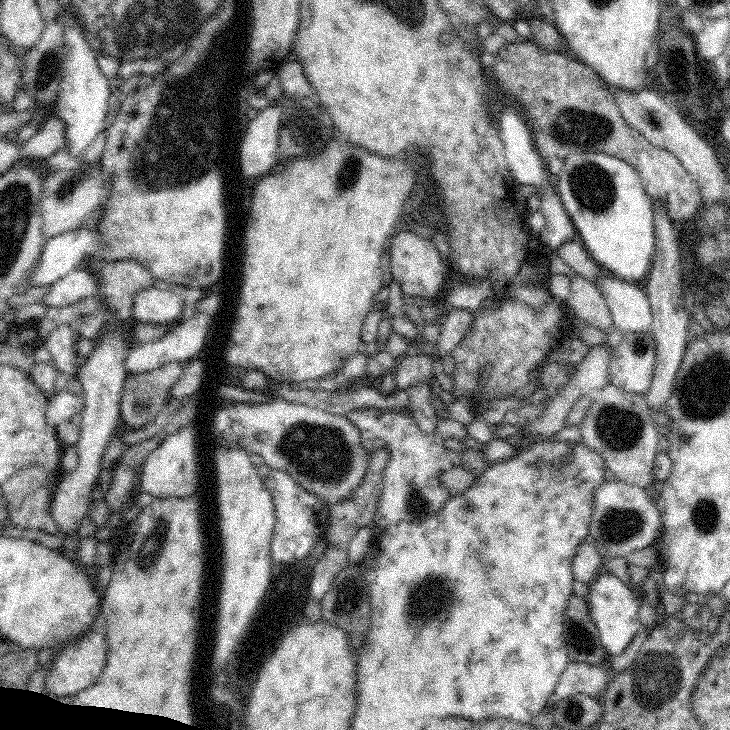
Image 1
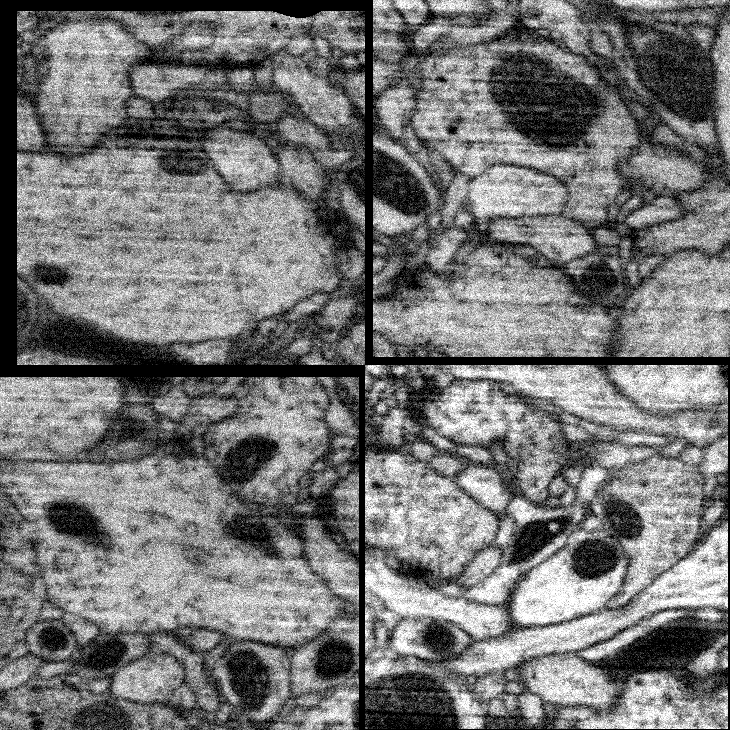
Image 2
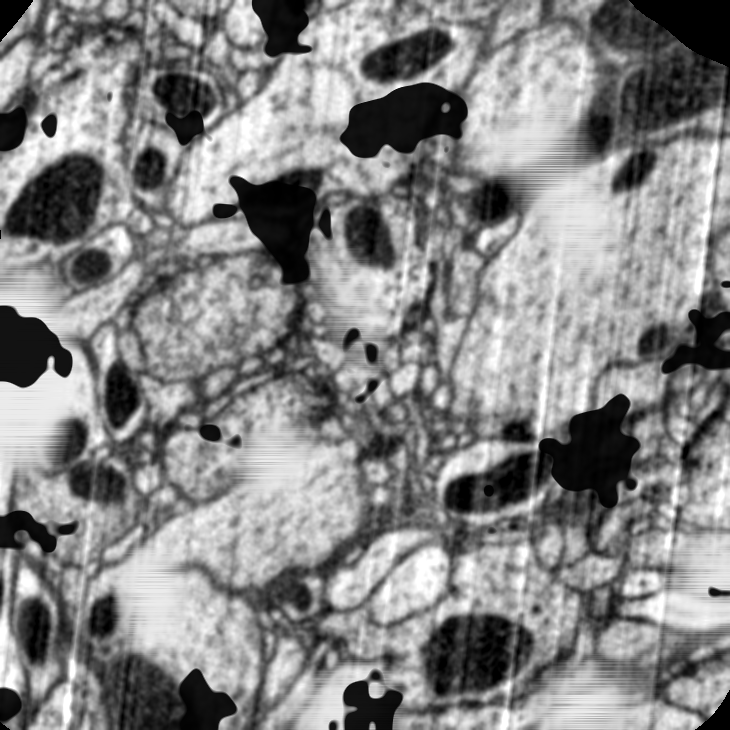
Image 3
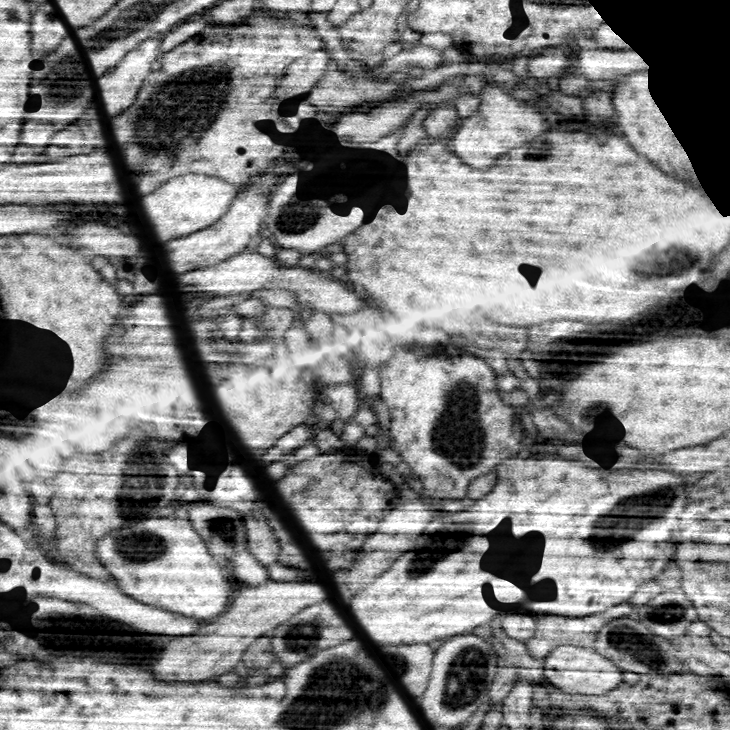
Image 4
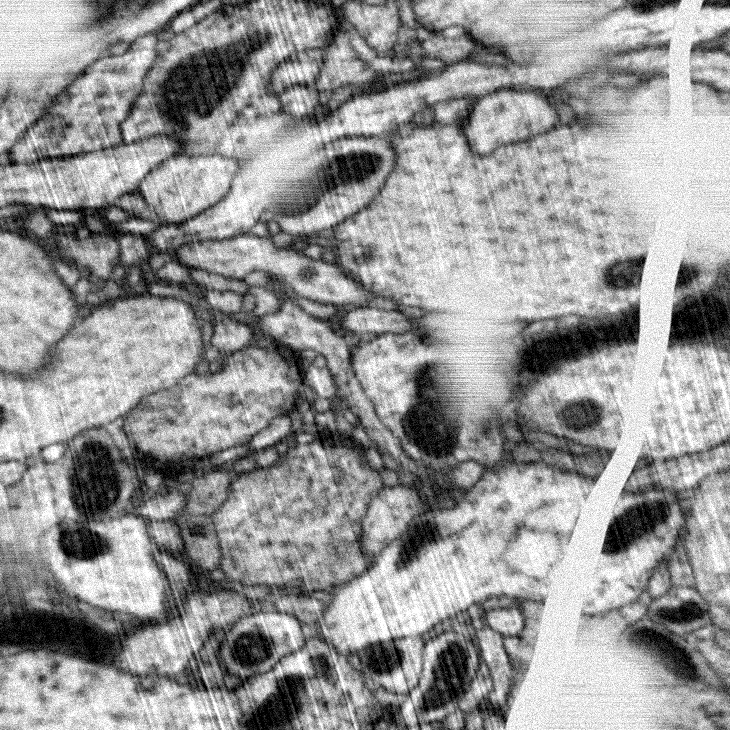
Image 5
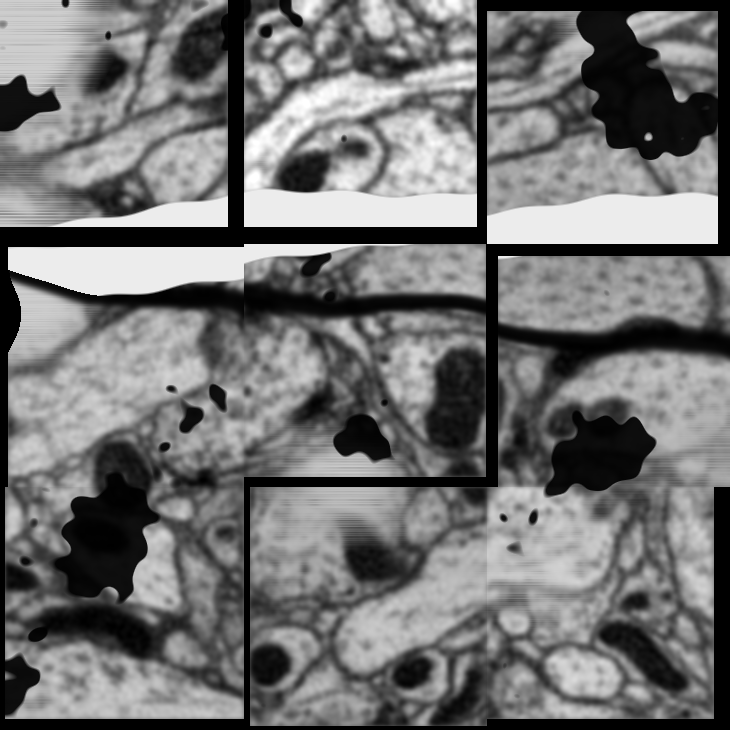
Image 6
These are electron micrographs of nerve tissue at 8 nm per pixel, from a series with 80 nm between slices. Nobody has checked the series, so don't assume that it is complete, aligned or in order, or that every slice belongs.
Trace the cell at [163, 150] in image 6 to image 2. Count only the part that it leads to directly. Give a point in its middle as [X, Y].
[509, 191]

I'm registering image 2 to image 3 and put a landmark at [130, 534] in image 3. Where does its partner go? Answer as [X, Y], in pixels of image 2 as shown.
[638, 449]

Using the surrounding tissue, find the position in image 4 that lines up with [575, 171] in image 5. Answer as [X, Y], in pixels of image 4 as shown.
[572, 176]

